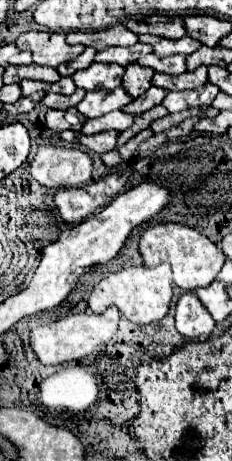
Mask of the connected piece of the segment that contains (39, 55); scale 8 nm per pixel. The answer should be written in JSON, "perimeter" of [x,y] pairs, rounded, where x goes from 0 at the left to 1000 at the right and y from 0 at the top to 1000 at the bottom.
{"perimeter":[[[129,65],[78,78],[78,104],[129,108],[147,117],[147,134],[181,143],[250,143],[267,134],[319,130],[336,117],[362,113],[362,95],[302,100],[284,91],[276,69],[164,69]]]}

